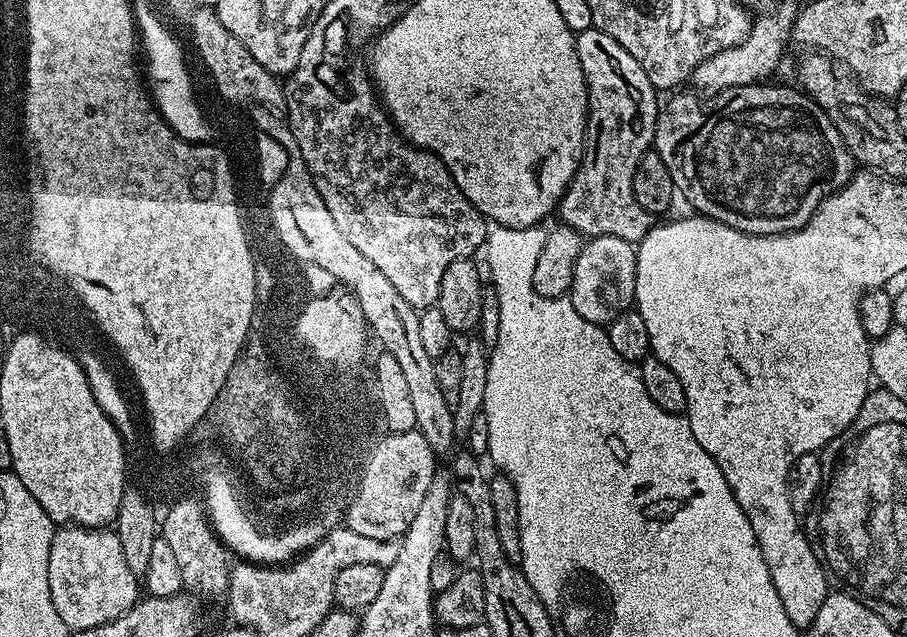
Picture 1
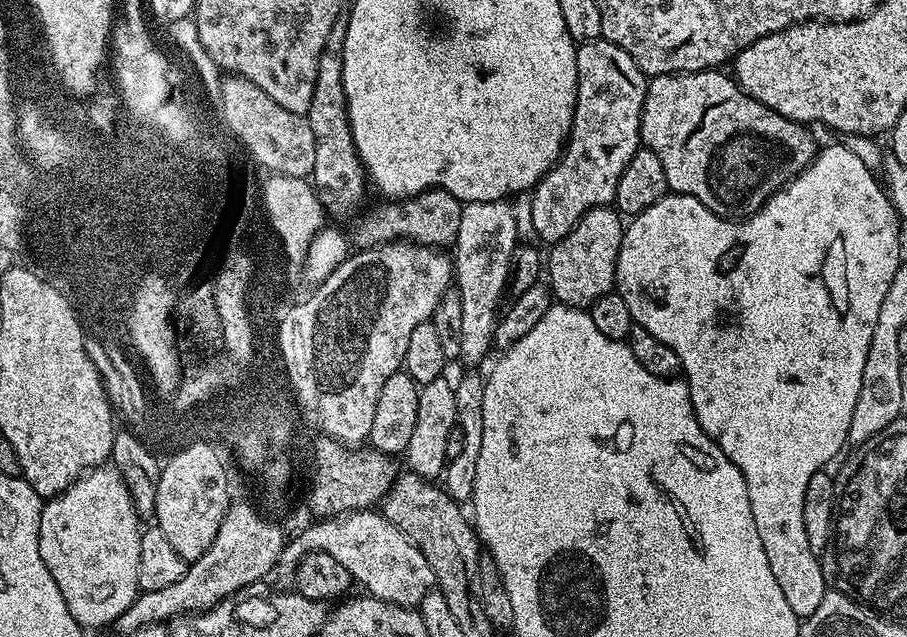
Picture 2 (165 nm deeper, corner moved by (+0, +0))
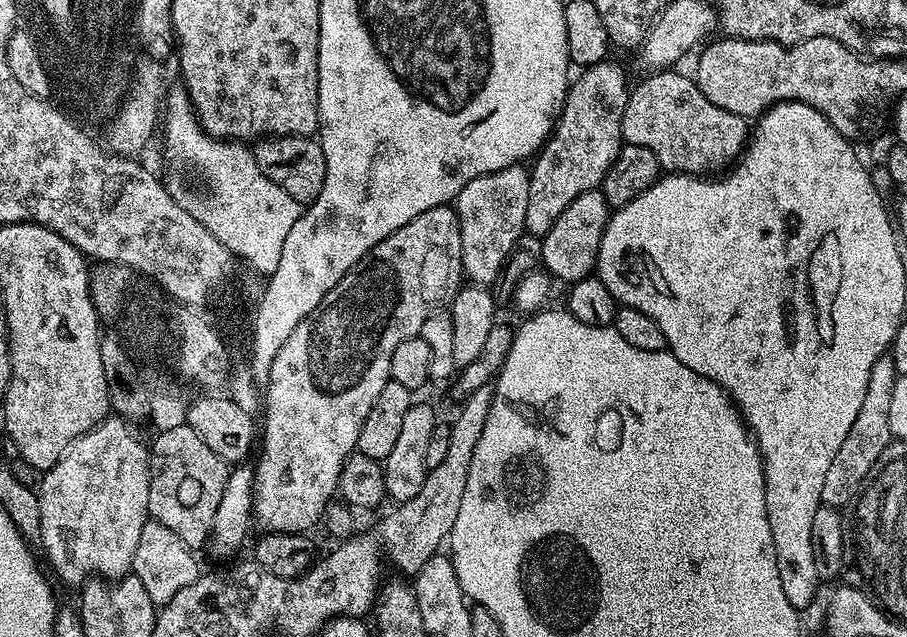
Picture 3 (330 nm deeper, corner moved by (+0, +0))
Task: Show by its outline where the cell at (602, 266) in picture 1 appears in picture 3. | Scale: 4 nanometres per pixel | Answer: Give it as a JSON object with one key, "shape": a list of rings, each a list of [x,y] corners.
{"shape":[[[601,192],[578,194],[562,214],[550,226],[550,230],[541,239],[541,258],[543,271],[557,281],[564,280],[565,285],[578,282],[582,278],[593,275],[596,271],[598,246],[602,246],[602,234],[608,225],[610,209]]]}

